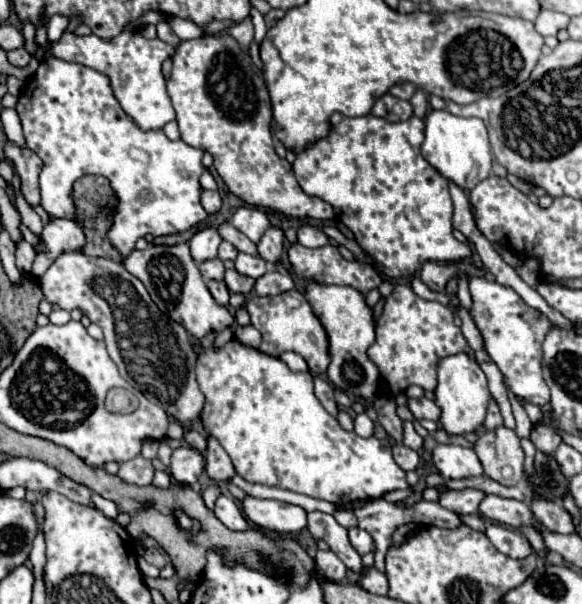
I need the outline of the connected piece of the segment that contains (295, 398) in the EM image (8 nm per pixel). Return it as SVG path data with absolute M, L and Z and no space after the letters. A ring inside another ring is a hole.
M194 336L192 344L198 348L196 378L206 396L202 426L208 436L214 436L222 444L232 458L236 472L248 482L286 488L298 494L334 502L338 506L354 500L380 498L390 490L410 488L406 482L406 472L392 458L392 444L388 440L378 440L376 436L360 438L354 436L354 432L342 430L338 420L330 416L314 396L314 376L310 372L296 374L280 358L244 346L236 338L226 342L222 348L202 348L200 340Z

